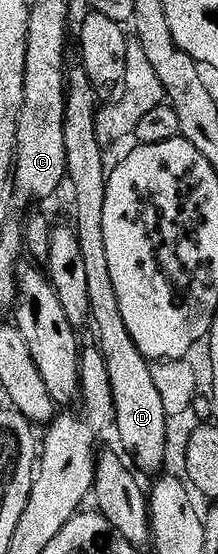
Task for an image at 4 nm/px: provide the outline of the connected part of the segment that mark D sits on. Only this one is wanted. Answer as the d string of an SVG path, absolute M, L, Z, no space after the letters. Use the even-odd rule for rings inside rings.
M75 66L68 71L67 74L67 97L65 98L65 156L67 158L67 180L69 181L69 188L75 191L75 220L74 229L79 235L79 245L81 246L81 258L85 258L85 274L87 276L89 285L89 306L91 307L91 320L93 325L95 324L95 332L99 335L99 341L97 341L97 347L99 353L105 358L105 368L109 370L109 382L113 386L113 406L115 407L115 423L113 425L114 431L119 431L119 440L123 443L122 451L135 459L134 467L138 469L140 473L143 472L155 472L159 474L164 471L163 463L167 460L167 424L169 424L169 418L165 414L165 406L161 403L161 394L157 391L157 385L153 382L153 374L151 373L152 361L147 360L142 354L141 350L137 350L137 344L133 342L133 336L129 334L129 328L125 326L125 318L121 318L121 305L117 302L117 290L113 290L113 278L109 275L109 257L105 254L105 226L101 221L105 218L105 190L107 189L107 178L109 175L109 164L103 161L103 151L105 151L105 145L102 140L99 139L97 134L97 97L95 95L95 87L89 82L89 78L85 74L85 70L82 66Z

